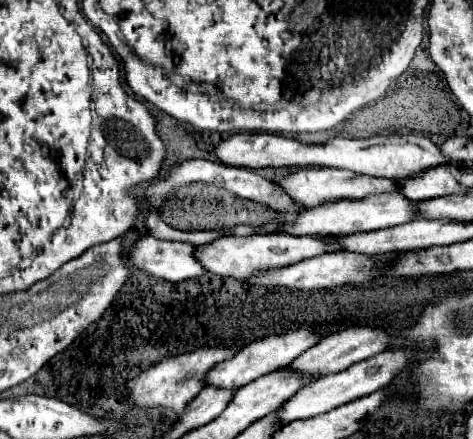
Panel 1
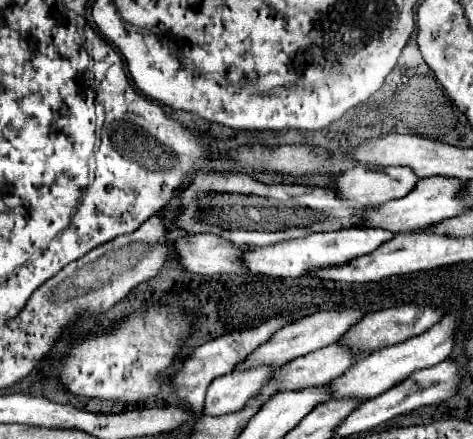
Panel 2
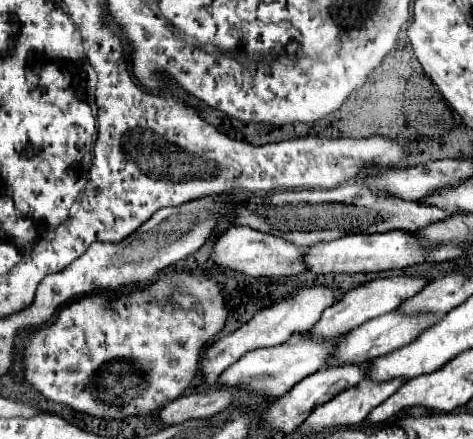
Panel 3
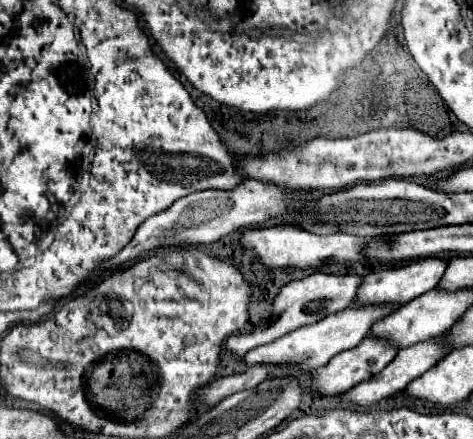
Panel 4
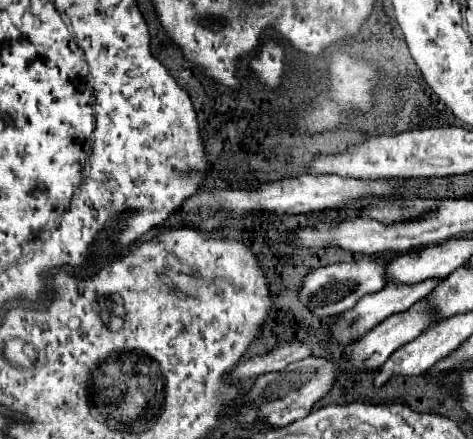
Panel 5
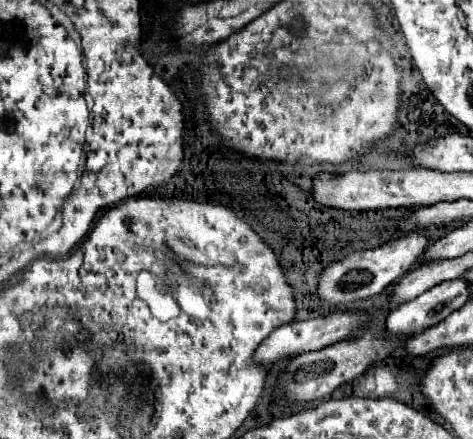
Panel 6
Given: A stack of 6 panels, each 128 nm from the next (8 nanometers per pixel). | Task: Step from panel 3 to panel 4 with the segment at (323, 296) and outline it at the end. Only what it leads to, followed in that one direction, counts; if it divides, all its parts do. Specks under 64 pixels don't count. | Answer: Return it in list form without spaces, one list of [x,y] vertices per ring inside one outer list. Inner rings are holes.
[[[312,272],[310,276],[302,278],[302,280],[292,280],[290,284],[286,284],[280,294],[274,300],[274,322],[270,322],[270,326],[266,330],[260,330],[260,334],[234,334],[228,338],[226,348],[232,350],[234,354],[242,356],[248,350],[260,346],[260,344],[268,344],[296,328],[308,326],[312,322],[318,322],[322,318],[326,318],[328,314],[336,314],[342,312],[340,304],[346,304],[344,308],[352,306],[356,296],[358,296],[358,288],[362,284],[362,276],[358,274],[324,274],[324,272]]]

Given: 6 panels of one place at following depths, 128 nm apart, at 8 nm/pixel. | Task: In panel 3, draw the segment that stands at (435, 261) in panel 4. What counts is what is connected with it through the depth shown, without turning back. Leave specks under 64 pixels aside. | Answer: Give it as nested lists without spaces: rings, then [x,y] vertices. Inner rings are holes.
[[[386,276],[386,278],[374,278],[366,284],[360,284],[356,288],[352,288],[350,292],[344,294],[344,298],[326,308],[320,322],[312,328],[312,332],[316,336],[322,336],[322,338],[336,338],[340,334],[346,334],[350,332],[352,328],[358,328],[360,324],[364,324],[366,320],[370,318],[376,318],[380,314],[388,314],[388,312],[394,312],[400,308],[400,304],[404,304],[408,298],[416,296],[416,292],[420,292],[424,286],[428,284],[428,280],[424,276]]]

